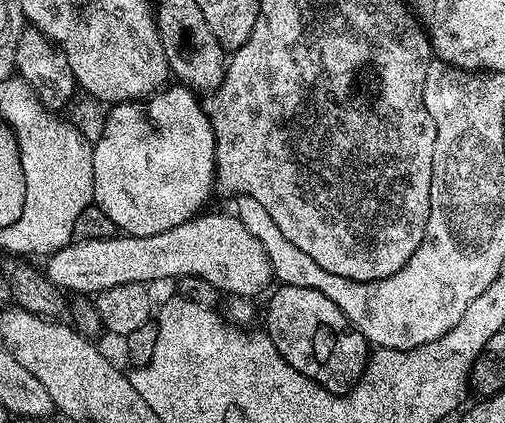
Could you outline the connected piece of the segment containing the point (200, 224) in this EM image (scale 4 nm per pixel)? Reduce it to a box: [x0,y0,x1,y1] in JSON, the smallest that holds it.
[46,212,273,299]

